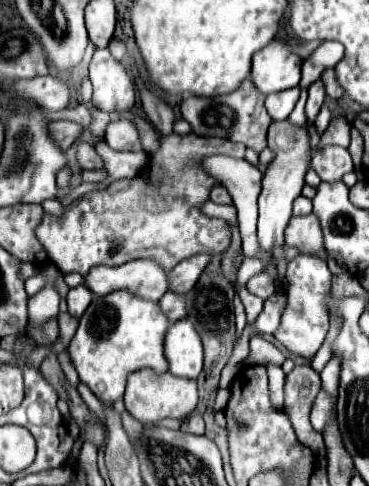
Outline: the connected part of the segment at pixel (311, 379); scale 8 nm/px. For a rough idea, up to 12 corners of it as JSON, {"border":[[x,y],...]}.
{"border":[[309,364],[287,374],[285,410],[297,439],[317,456],[325,454],[322,434],[309,410],[321,378]]}

